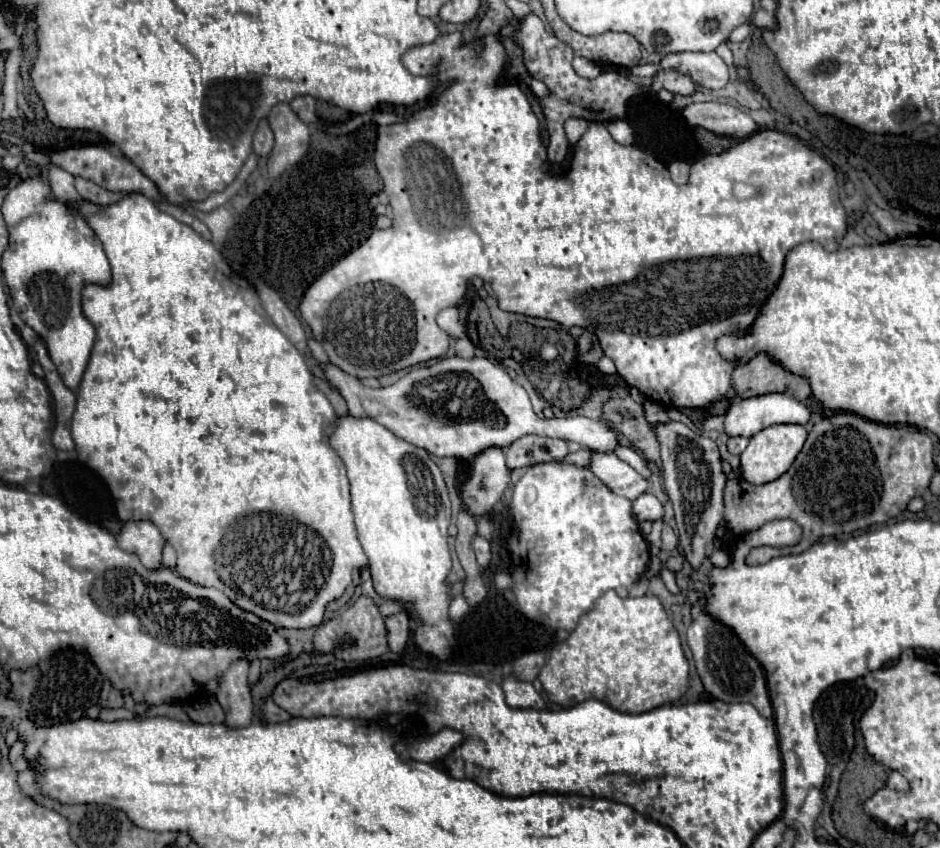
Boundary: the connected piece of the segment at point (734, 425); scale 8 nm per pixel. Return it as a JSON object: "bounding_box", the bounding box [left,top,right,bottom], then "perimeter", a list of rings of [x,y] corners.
{"bounding_box":[725,393,811,437],"perimeter":[[[767,393],[749,399],[735,399],[725,415],[725,433],[753,437],[775,423],[805,425],[811,413],[803,401],[787,393]]]}

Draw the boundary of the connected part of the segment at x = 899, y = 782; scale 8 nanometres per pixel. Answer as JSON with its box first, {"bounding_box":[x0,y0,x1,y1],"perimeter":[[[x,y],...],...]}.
{"bounding_box":[887,771,909,791],"perimeter":[[[889,771],[887,773],[887,785],[891,789],[897,789],[897,791],[907,791],[907,787],[909,787],[907,779],[899,771]]]}

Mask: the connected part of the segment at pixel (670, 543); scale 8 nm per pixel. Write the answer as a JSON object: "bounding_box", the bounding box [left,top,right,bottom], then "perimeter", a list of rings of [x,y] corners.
{"bounding_box":[663,525,677,553],"perimeter":[[[663,525],[663,547],[665,553],[673,553],[677,549],[677,535],[669,525]]]}

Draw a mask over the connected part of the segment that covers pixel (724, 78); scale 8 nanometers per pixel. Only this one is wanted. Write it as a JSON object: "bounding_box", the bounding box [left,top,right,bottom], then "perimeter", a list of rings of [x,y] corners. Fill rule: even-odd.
{"bounding_box":[631,51,729,89],"perimeter":[[[711,51],[711,53],[669,53],[661,57],[657,63],[637,65],[631,69],[633,75],[641,77],[653,77],[659,69],[675,69],[679,73],[689,75],[699,87],[705,89],[721,89],[729,81],[729,69],[723,63],[723,59]]]}

